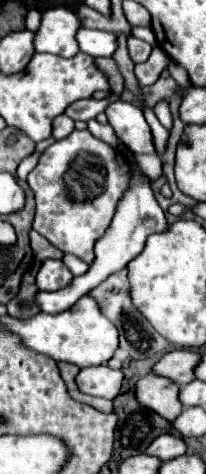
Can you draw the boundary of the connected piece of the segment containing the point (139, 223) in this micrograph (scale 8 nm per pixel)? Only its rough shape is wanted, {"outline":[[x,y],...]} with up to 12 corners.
{"outline":[[130,160],[132,186],[96,242],[84,276],[36,294],[58,314],[126,268],[154,232],[168,230],[148,178]]}

